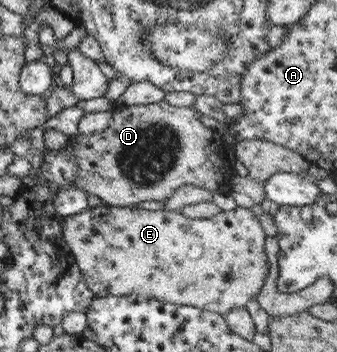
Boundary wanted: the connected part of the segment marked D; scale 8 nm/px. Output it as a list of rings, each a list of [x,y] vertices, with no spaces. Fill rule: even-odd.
[[[163,100],[147,105],[114,105],[111,123],[109,123],[103,131],[87,135],[77,133],[77,136],[75,136],[75,144],[73,144],[73,161],[75,161],[77,172],[75,172],[75,180],[68,186],[77,187],[77,189],[84,191],[87,195],[95,195],[95,197],[99,197],[99,199],[105,202],[106,205],[115,207],[137,205],[140,201],[145,200],[165,201],[165,198],[169,197],[169,194],[173,193],[173,191],[182,185],[195,185],[199,188],[209,189],[209,191],[218,191],[218,187],[220,186],[221,181],[223,181],[223,176],[221,174],[223,173],[224,168],[226,168],[225,143],[222,140],[220,133],[212,131],[211,128],[205,127],[205,125],[199,121],[199,116],[200,114],[194,107],[175,107],[167,104]]]

